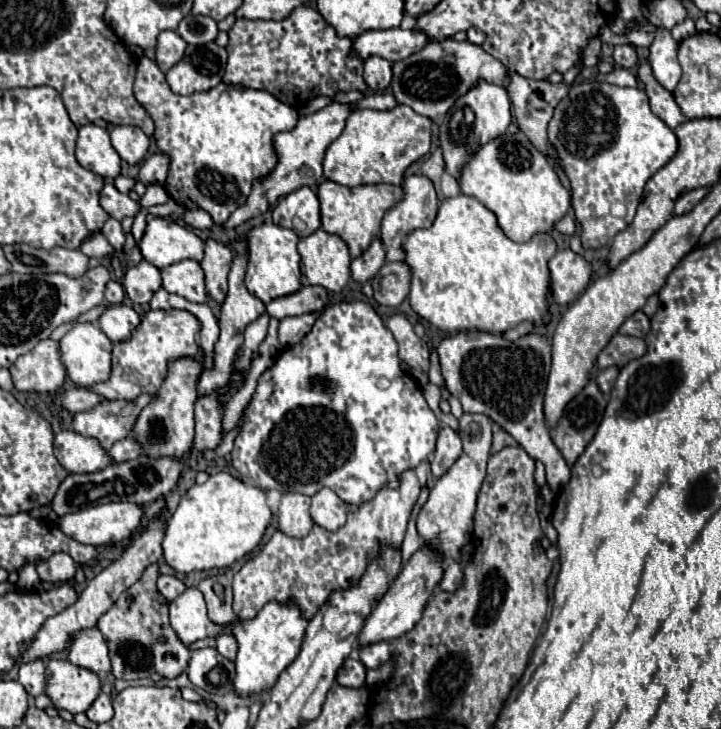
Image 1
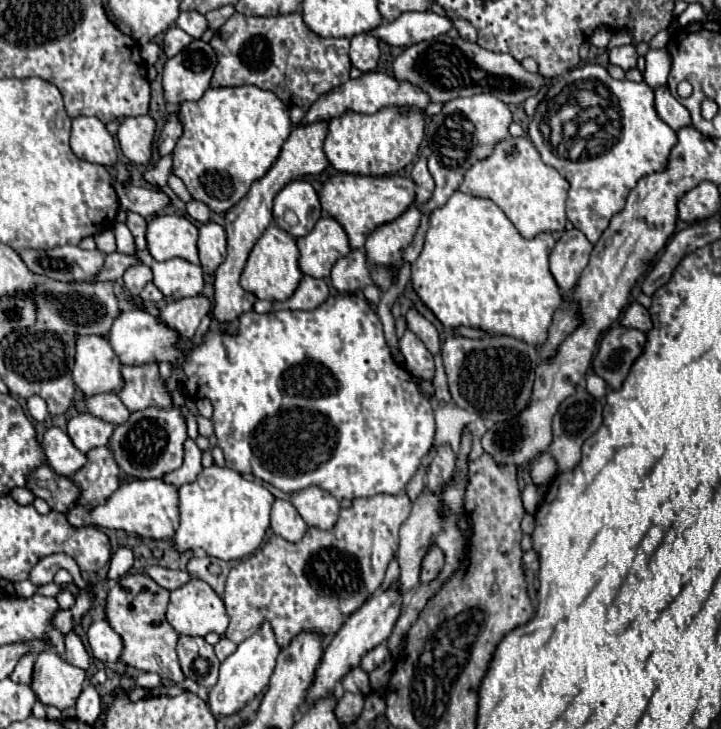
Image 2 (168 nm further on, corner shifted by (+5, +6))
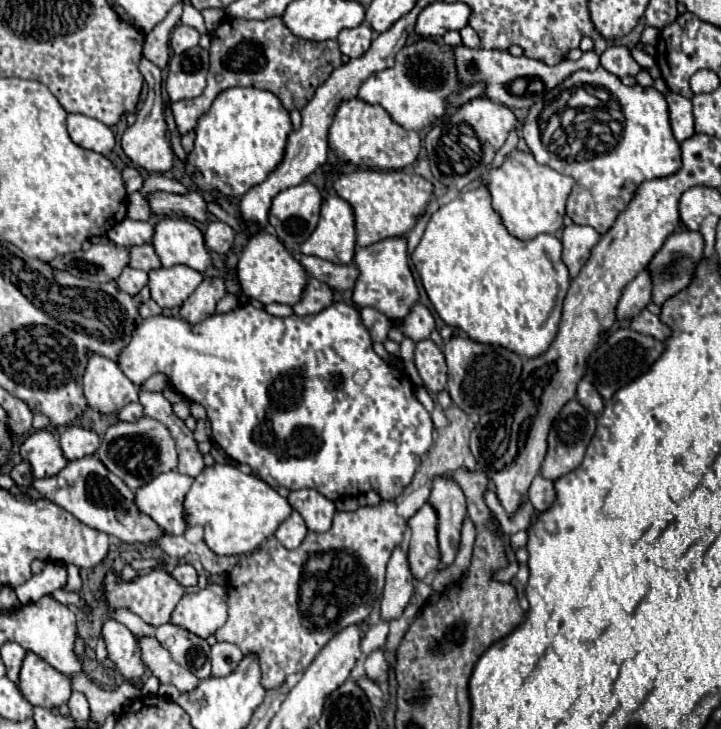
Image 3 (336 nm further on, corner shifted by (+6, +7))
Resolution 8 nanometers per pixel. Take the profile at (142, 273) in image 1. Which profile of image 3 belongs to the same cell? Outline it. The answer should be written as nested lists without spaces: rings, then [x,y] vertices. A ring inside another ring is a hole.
[[[126,266],[116,282],[118,282],[120,290],[124,290],[124,292],[134,296],[134,294],[138,294],[148,284],[148,274],[144,270],[136,270],[136,268]]]

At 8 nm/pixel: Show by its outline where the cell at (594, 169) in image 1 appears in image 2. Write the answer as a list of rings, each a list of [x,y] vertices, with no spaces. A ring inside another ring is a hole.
[[[595,63],[571,69],[565,77],[557,79],[545,101],[539,105],[535,117],[531,119],[527,135],[541,153],[541,159],[555,167],[571,183],[567,219],[579,231],[583,231],[591,243],[597,243],[611,217],[625,207],[627,193],[635,187],[635,183],[641,177],[663,171],[667,167],[669,151],[677,143],[675,131],[657,115],[653,89],[645,81],[617,81],[607,73],[603,65]],[[581,89],[589,89],[601,99],[599,115],[595,119],[589,119],[583,125],[569,121],[563,125],[563,129],[555,129],[555,133],[553,129],[539,129],[547,103],[557,107],[571,103],[573,93]]]

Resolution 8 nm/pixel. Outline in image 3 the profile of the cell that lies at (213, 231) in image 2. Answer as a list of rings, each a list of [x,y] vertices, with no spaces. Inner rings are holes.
[[[214,220],[206,228],[204,242],[206,242],[208,250],[218,252],[218,254],[226,254],[234,244],[234,230],[228,224],[224,224],[220,220]]]

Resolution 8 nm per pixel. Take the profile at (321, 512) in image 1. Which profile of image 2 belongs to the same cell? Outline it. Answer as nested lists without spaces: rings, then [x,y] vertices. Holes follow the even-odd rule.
[[[271,487],[271,493],[279,499],[289,499],[309,527],[331,529],[339,517],[339,501],[321,487],[307,487],[297,493],[283,493]]]

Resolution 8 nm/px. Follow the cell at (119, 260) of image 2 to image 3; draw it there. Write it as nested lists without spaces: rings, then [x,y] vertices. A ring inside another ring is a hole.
[[[152,244],[130,246],[130,248],[128,248],[128,254],[130,254],[128,266],[132,266],[132,268],[150,272],[150,270],[162,266],[162,264],[160,264],[160,258],[156,256],[156,252],[154,252],[154,248],[152,248]]]

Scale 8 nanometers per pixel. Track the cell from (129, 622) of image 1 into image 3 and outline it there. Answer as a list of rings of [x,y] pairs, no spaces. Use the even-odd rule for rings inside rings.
[[[138,636],[142,662],[162,684],[174,684],[180,692],[190,692],[198,686],[198,678],[172,660],[168,650],[152,636]]]

